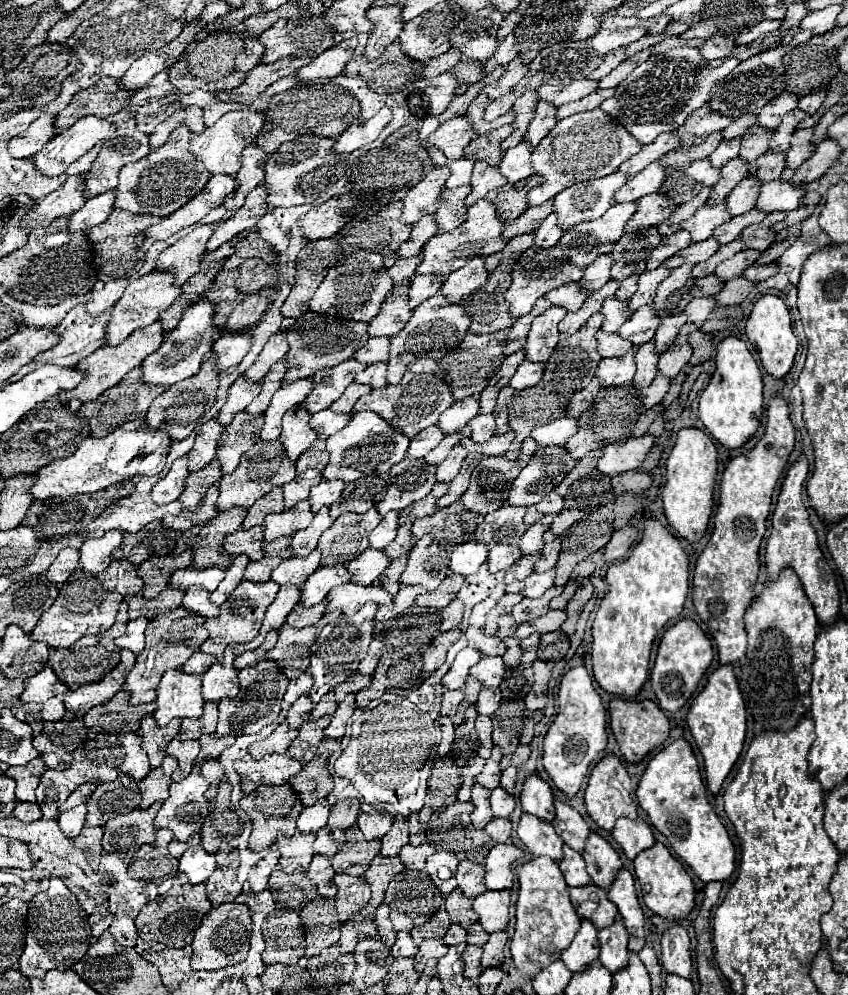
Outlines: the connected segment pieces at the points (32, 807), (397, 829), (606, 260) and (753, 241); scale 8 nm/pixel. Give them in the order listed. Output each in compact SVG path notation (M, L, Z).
M22 801L16 803L12 815L14 815L16 819L22 819L22 821L38 821L38 819L42 817L40 807L38 807L36 803L22 803Z
M396 817L392 823L392 829L382 837L382 849L380 853L384 857L394 857L400 853L400 849L408 843L408 823L402 817Z
M610 255L596 257L594 263L590 263L588 267L584 267L584 275L578 281L578 285L582 289L588 289L588 291L600 289L610 279L610 263L612 263Z
M778 211L778 213L768 213L768 215L766 215L766 219L764 219L762 223L746 227L746 229L742 231L740 239L746 243L746 247L748 247L748 249L766 251L766 249L776 241L776 239L774 239L774 233L772 233L772 231L768 231L768 227L770 227L770 225L774 225L774 223L778 223L778 221L782 221L784 217L786 217L786 215L784 215L782 211Z

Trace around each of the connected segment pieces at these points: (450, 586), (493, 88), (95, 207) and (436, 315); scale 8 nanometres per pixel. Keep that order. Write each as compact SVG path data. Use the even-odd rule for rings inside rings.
M448 568L448 575L444 581L434 591L419 595L414 605L420 607L435 607L442 610L448 606L462 589L465 577L461 574L453 573Z
M516 57L516 59L512 59L512 61L506 65L504 75L502 75L494 85L486 85L486 87L482 89L482 93L484 93L488 99L498 99L498 97L502 97L504 93L508 93L508 91L522 79L522 75L524 75L522 61L520 61L520 57Z
M106 191L102 195L96 195L84 203L82 209L78 209L74 215L68 219L68 231L86 231L98 223L102 223L110 211L114 209L114 191Z
M440 293L426 299L422 305L418 305L414 309L406 327L396 337L390 337L390 345L396 345L396 349L390 347L390 359L388 359L388 371L386 371L388 385L400 383L400 379L406 371L406 365L410 361L418 359L418 355L426 355L426 359L442 359L442 355L446 355L446 351L450 351L450 349L458 347L458 343L462 343L462 339L470 333L468 329L470 329L470 317L468 317L468 311L462 311L462 303L450 305L450 303L446 303L446 299L442 299Z

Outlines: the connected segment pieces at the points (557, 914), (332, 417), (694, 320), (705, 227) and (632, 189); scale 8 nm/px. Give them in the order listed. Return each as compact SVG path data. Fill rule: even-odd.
M534 857L532 861L518 865L516 873L520 889L516 903L516 929L510 943L510 953L518 971L528 979L534 979L542 967L558 959L560 951L570 945L574 931L578 931L580 917L570 903L566 881L550 857Z
M324 409L324 411L318 411L310 417L310 427L320 435L320 437L330 437L334 433L338 433L348 421L350 421L352 413L350 415L338 415L330 409Z
M712 297L692 299L692 301L686 305L686 309L684 309L682 313L688 317L688 323L686 323L686 325L688 325L688 335L690 335L692 331L696 331L696 329L702 327L702 323L706 321L708 313L710 313L714 307L716 307L716 303L714 303Z
M704 205L690 219L682 221L680 229L688 231L692 235L692 243L696 243L696 241L708 239L712 235L714 227L726 223L728 219L732 219L732 215L726 211L724 205L718 205L718 207Z
M658 163L648 165L646 169L642 169L640 173L636 173L630 183L622 185L616 195L614 195L614 203L620 201L636 201L642 195L648 193L656 193L660 189L660 183L664 181L664 167Z

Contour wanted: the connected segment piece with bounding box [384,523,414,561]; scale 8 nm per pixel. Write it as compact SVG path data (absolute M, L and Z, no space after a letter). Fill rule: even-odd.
M412 523L400 525L400 527L398 527L398 533L396 533L396 537L394 537L394 541L390 541L390 543L384 547L384 553L386 553L386 557L388 557L390 561L394 561L394 559L398 559L398 557L404 557L404 555L410 551L410 547L414 545L414 543L412 543L412 537L410 537L410 527L412 527Z

